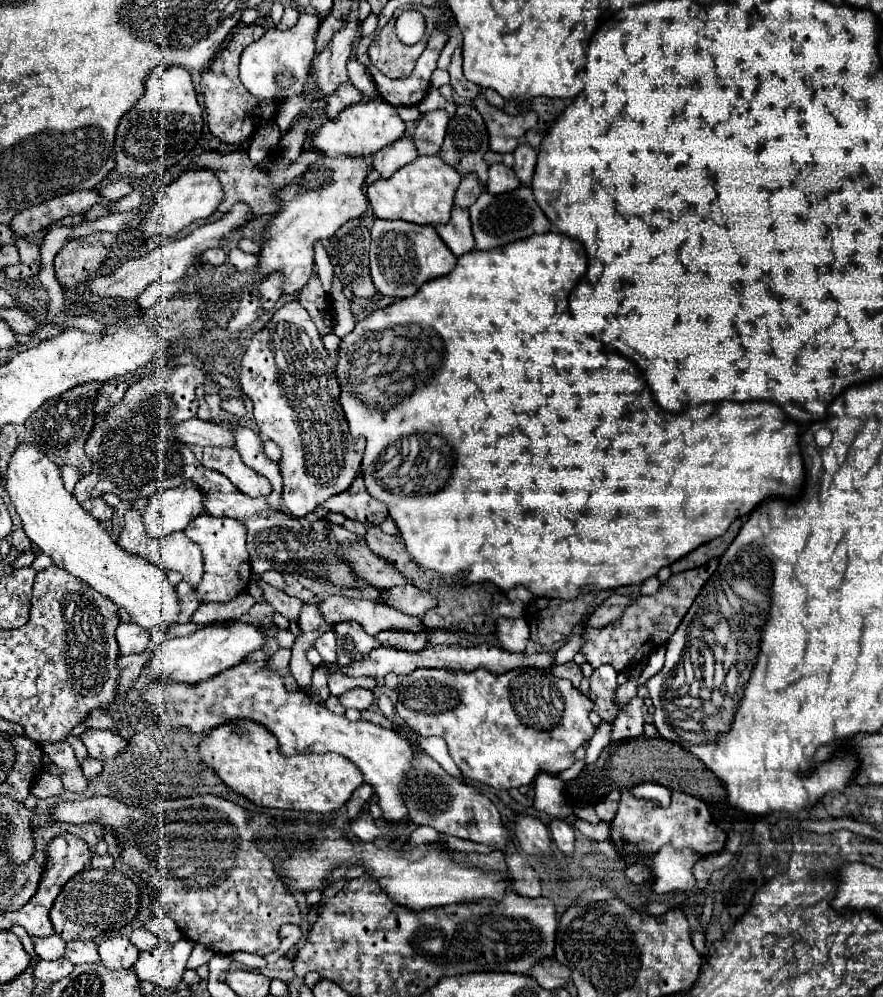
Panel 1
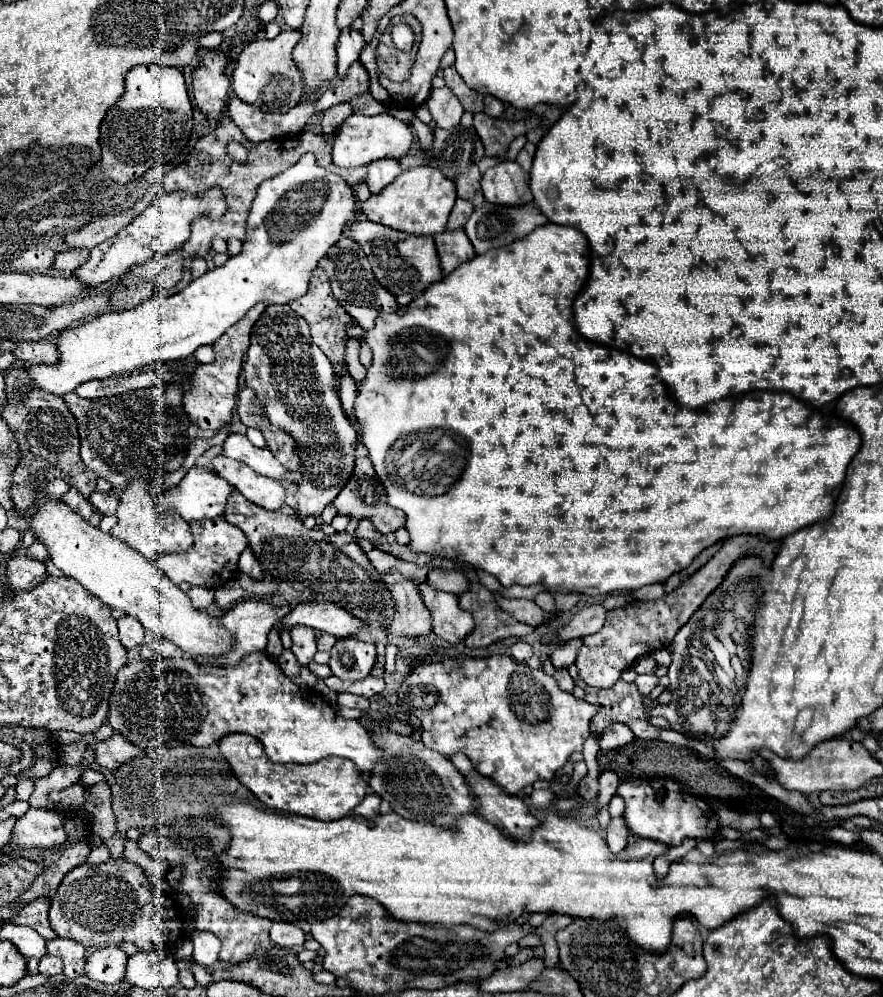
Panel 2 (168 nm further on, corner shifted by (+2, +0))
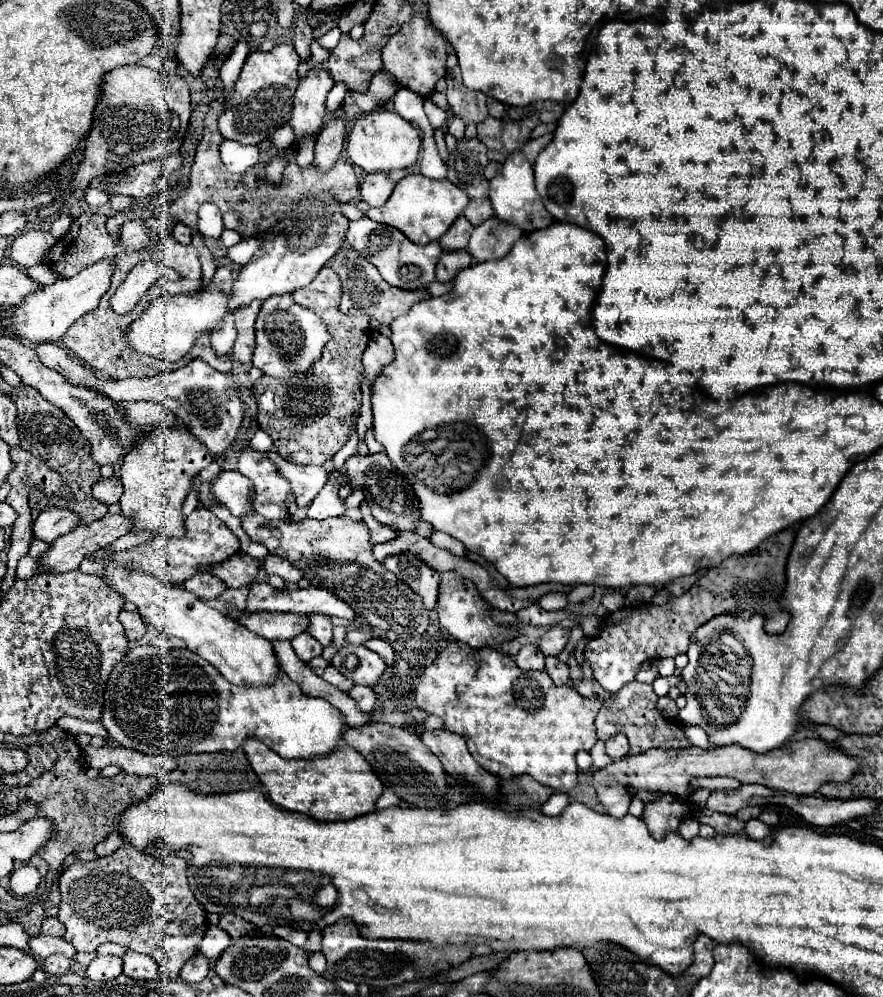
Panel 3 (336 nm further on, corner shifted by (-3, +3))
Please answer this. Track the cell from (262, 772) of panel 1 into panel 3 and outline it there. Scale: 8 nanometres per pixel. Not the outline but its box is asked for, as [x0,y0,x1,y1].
[242,737,382,821]

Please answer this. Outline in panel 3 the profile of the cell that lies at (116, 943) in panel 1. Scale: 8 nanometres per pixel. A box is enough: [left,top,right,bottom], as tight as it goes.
[86,955,122,981]

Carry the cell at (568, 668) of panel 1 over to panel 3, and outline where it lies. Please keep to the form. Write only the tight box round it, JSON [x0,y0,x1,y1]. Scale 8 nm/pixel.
[546,657,572,685]

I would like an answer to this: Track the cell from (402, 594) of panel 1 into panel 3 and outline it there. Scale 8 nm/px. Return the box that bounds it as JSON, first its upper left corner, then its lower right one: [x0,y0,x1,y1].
[436,571,516,649]

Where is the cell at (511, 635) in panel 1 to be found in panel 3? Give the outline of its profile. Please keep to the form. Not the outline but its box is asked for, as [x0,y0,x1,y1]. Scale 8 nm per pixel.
[516,643,544,669]

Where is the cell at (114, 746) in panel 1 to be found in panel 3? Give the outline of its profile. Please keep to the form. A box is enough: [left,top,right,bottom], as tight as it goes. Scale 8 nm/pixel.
[86,747,176,775]

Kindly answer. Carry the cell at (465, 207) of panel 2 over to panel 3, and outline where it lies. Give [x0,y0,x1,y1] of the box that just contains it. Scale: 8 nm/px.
[438,217,474,251]

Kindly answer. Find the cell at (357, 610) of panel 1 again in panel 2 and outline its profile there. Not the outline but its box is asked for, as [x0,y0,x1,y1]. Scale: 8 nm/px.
[277,602,365,638]

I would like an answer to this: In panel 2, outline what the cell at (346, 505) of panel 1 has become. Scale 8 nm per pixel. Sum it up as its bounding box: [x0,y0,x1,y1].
[333,446,405,534]

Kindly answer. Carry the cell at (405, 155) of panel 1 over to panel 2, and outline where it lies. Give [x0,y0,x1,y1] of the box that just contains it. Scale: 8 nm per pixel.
[365,160,401,194]

